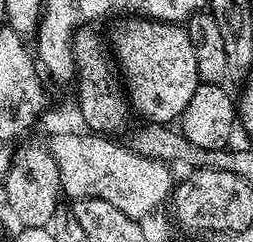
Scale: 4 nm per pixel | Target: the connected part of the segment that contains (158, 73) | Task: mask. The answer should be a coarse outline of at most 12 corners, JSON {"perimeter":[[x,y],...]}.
{"perimeter":[[122,17],[108,43],[131,108],[181,120],[200,82],[189,30]]}

